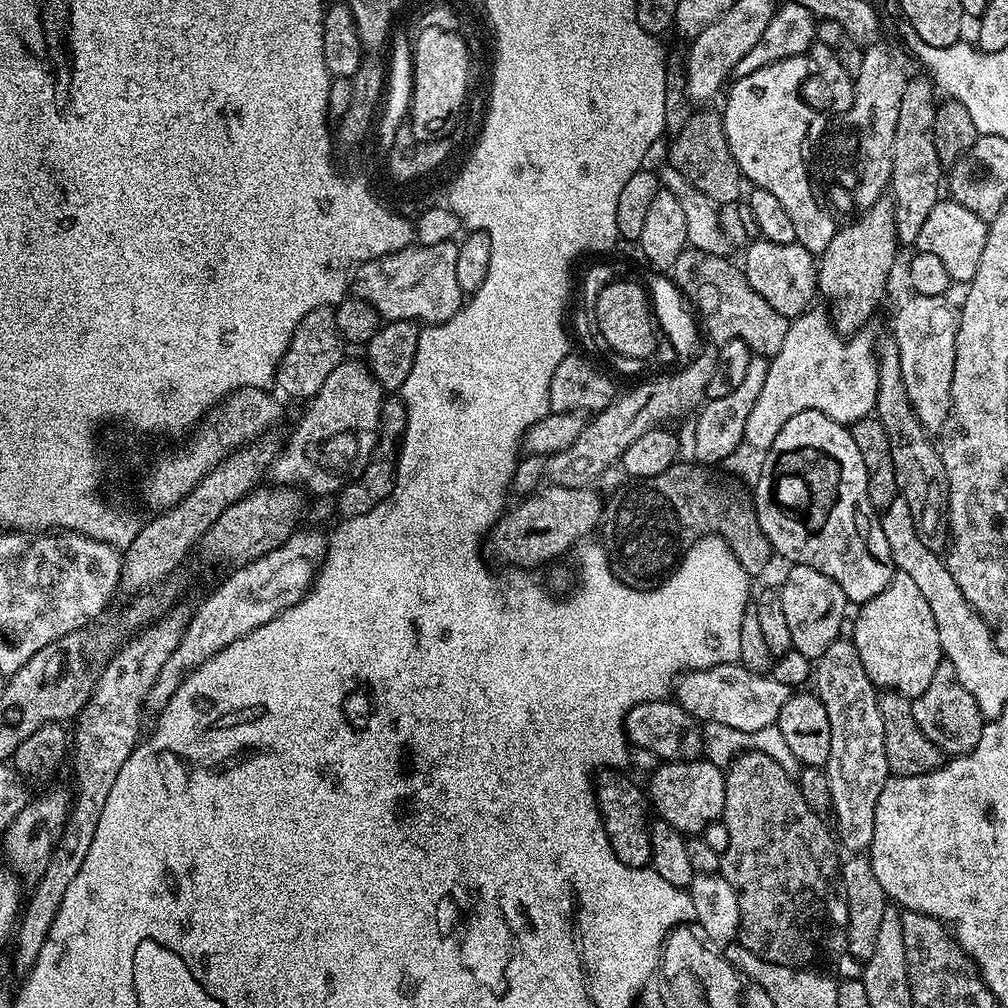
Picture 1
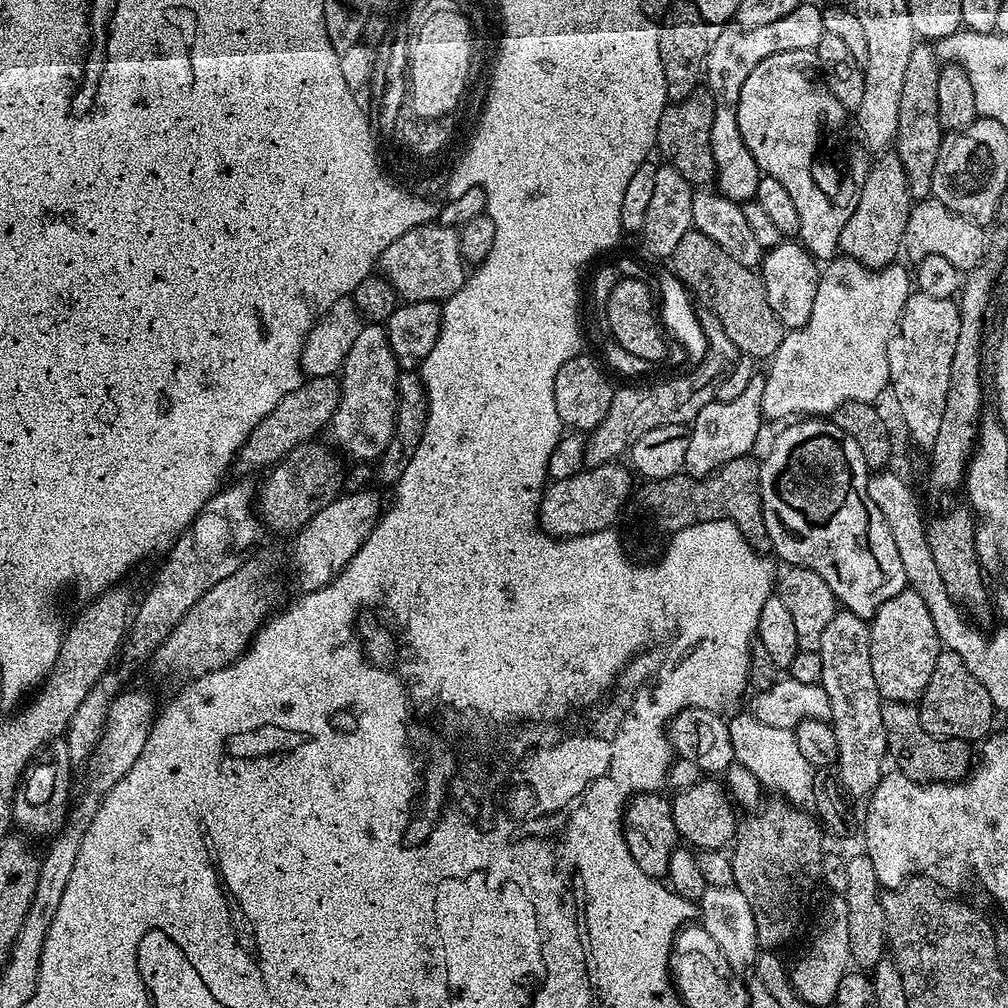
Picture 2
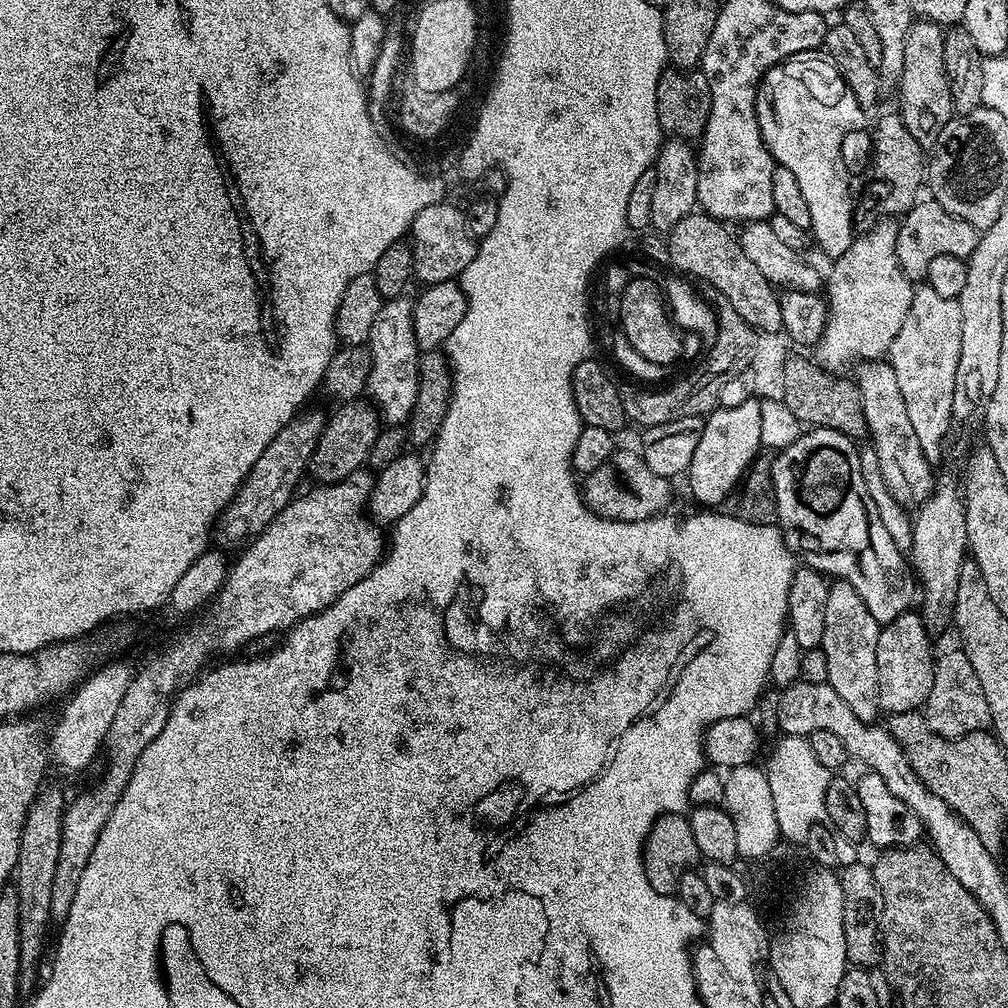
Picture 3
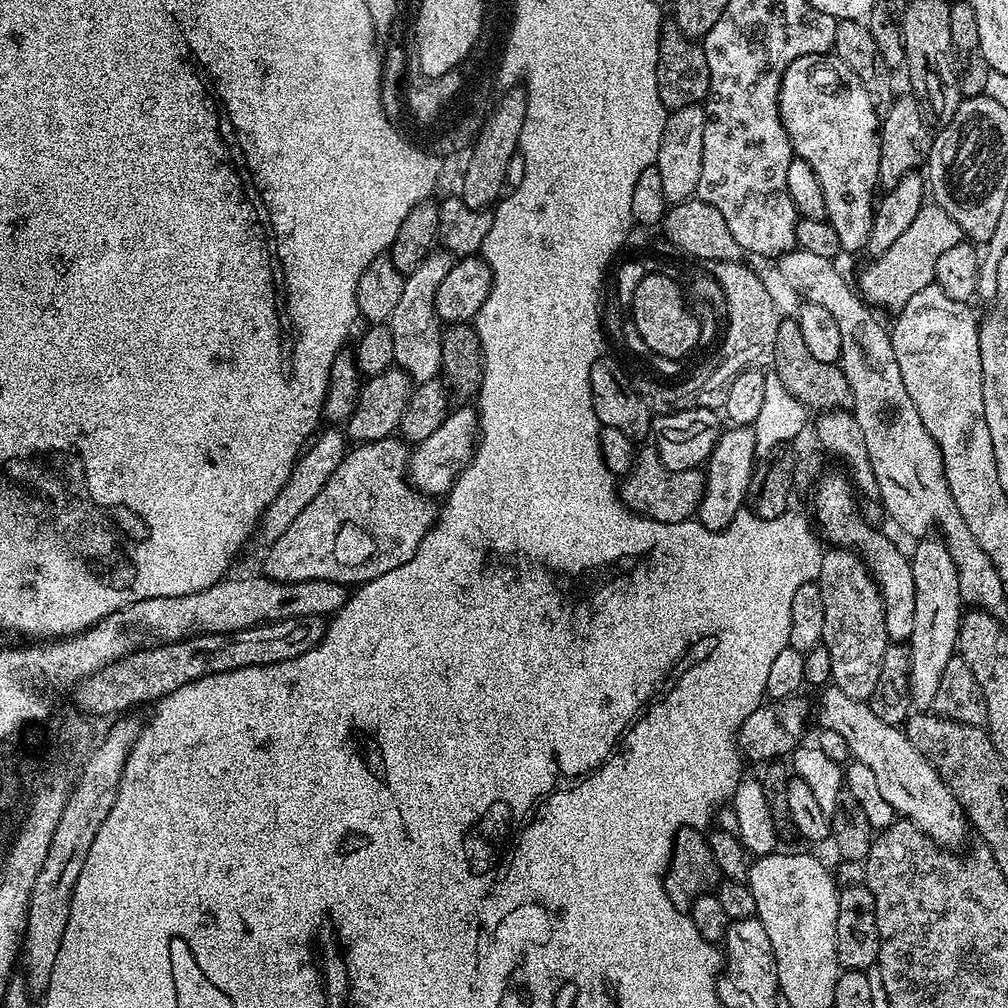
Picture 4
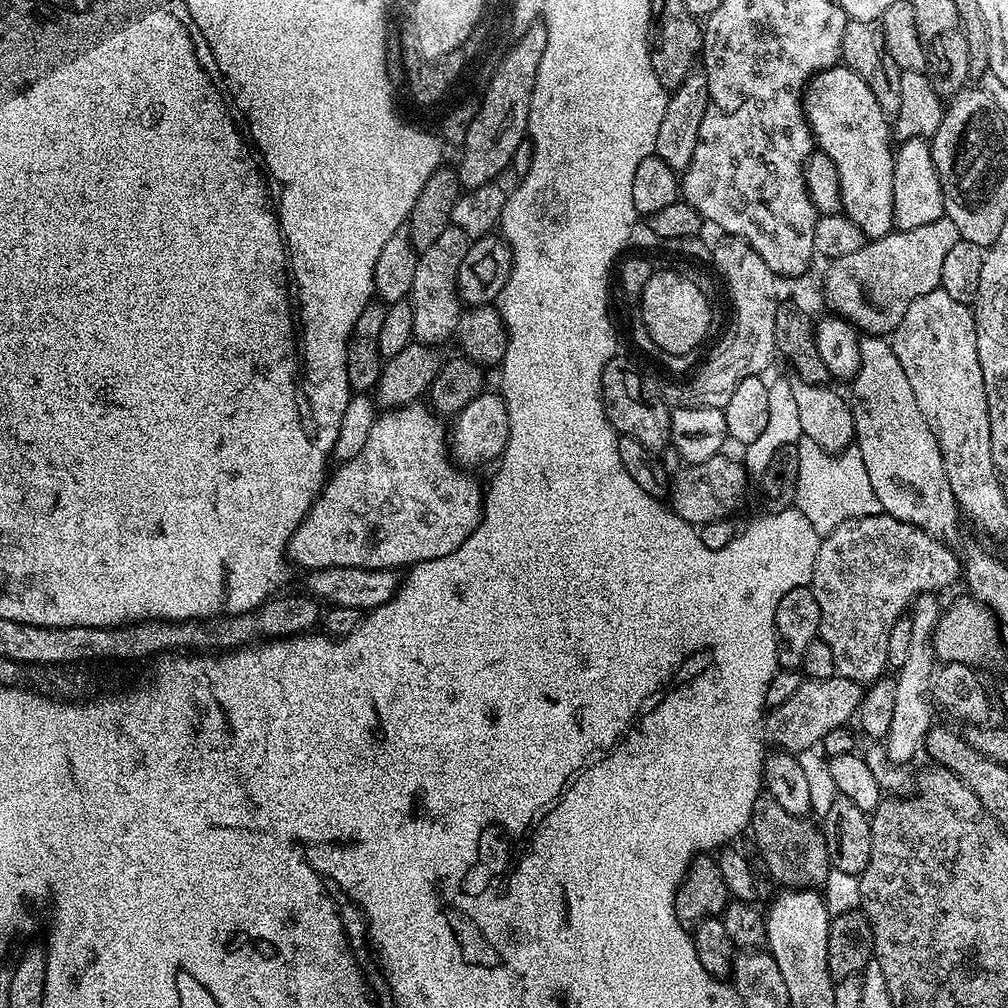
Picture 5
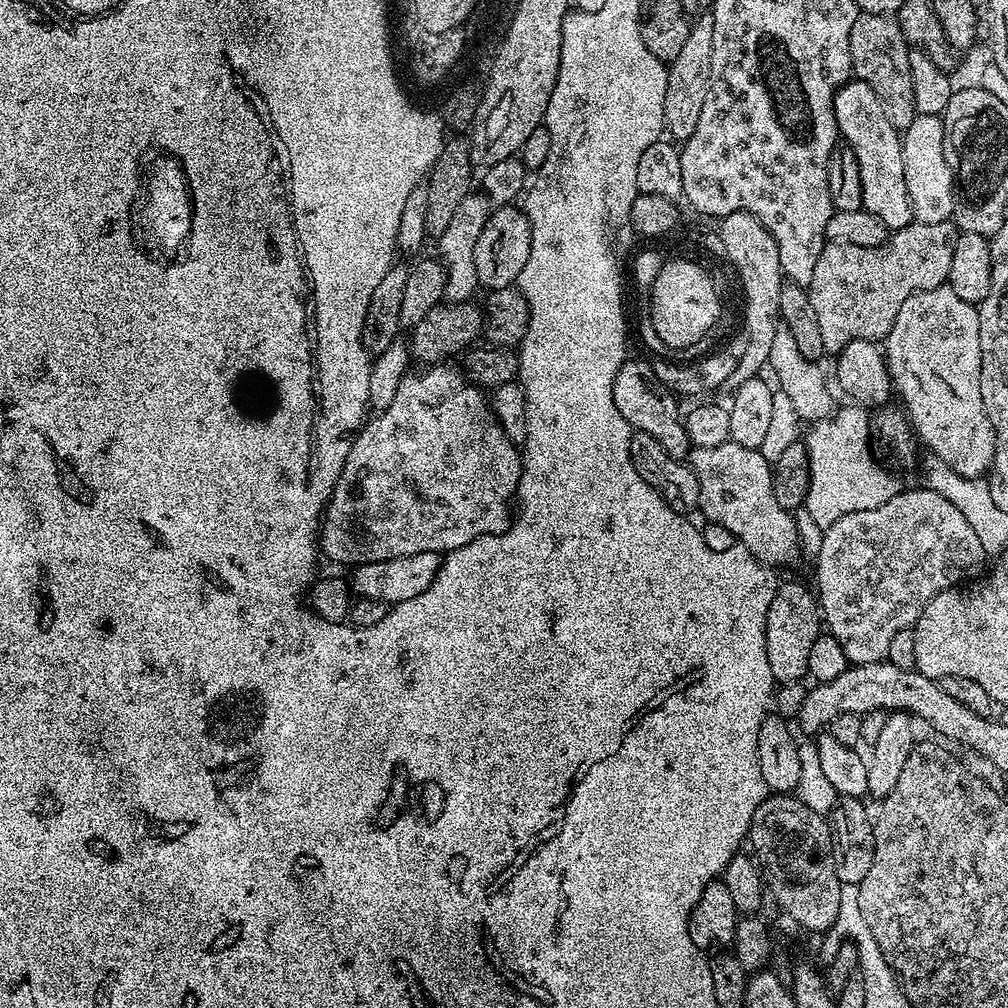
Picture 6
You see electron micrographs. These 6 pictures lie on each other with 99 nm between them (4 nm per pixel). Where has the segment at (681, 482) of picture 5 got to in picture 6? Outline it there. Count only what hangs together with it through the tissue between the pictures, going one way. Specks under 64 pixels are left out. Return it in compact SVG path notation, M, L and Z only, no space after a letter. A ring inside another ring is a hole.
M729 439L722 442L722 446L693 447L690 452L690 467L698 478L700 491L698 512L705 516L703 519L707 523L720 524L726 530L730 530L730 534L734 534L737 541L750 550L750 554L759 564L765 566L788 564L796 555L801 555L800 532L796 528L796 520L789 509L778 506L774 498L772 464L758 448L738 446L738 442Z

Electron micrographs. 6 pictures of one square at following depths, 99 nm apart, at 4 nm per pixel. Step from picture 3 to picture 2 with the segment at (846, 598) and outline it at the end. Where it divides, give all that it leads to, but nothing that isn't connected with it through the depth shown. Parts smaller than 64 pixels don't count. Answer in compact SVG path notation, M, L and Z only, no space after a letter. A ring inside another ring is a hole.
M838 610L834 618L830 618L830 626L822 630L819 653L822 658L822 678L820 685L826 690L826 694L832 705L830 708L830 723L834 730L834 738L838 742L838 758L835 767L838 769L840 783L844 785L845 793L849 797L864 796L871 797L872 792L878 786L880 777L886 771L886 757L888 756L888 743L882 726L882 710L880 704L852 704L856 700L856 691L872 692L872 671L870 670L870 630L869 621L847 610Z

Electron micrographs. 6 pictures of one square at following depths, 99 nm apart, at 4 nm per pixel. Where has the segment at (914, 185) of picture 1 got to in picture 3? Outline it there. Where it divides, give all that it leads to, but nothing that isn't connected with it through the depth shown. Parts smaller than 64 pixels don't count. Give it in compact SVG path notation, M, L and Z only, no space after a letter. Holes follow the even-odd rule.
M913 19L906 34L906 58L900 75L900 108L898 114L910 130L910 138L920 143L921 148L928 150L936 143L938 134L952 121L954 109L950 98L950 88L946 78L944 61L945 29L932 20Z

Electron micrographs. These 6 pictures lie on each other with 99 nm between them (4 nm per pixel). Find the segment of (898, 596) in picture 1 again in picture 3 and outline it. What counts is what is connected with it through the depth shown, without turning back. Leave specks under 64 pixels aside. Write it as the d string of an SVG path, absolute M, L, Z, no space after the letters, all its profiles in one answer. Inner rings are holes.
M909 610L894 622L883 625L878 634L878 702L885 713L915 712L923 709L932 685L934 651L923 615Z

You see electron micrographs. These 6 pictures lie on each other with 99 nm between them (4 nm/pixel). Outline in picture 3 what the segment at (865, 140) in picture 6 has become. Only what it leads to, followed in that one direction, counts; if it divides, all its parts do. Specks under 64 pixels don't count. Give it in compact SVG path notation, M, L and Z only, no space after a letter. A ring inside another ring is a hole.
M820 54L775 64L756 89L756 117L764 145L779 167L794 174L794 182L798 182L798 190L806 198L806 210L810 210L811 239L816 239L828 258L846 254L854 239L854 200L848 197L844 135L862 127L864 116L865 109L846 86L842 74Z

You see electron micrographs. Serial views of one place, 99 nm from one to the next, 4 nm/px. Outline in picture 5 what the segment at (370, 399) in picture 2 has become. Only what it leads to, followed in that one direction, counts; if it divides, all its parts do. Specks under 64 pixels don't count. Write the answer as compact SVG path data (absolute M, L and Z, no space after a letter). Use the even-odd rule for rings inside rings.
M450 226L442 230L439 238L430 245L430 250L419 253L410 293L410 303L414 314L412 334L419 343L440 346L447 336L449 339L455 333L462 311L456 279L458 270L462 266L462 258L466 258L469 243L470 237L462 229Z

